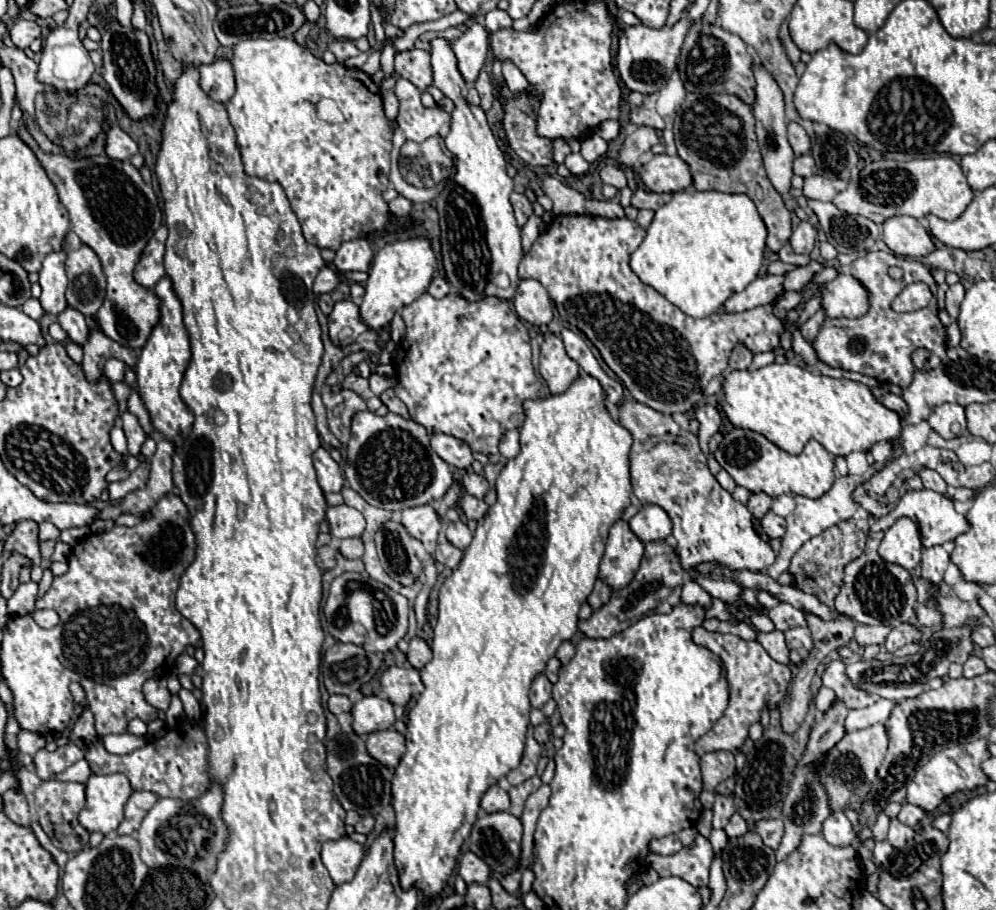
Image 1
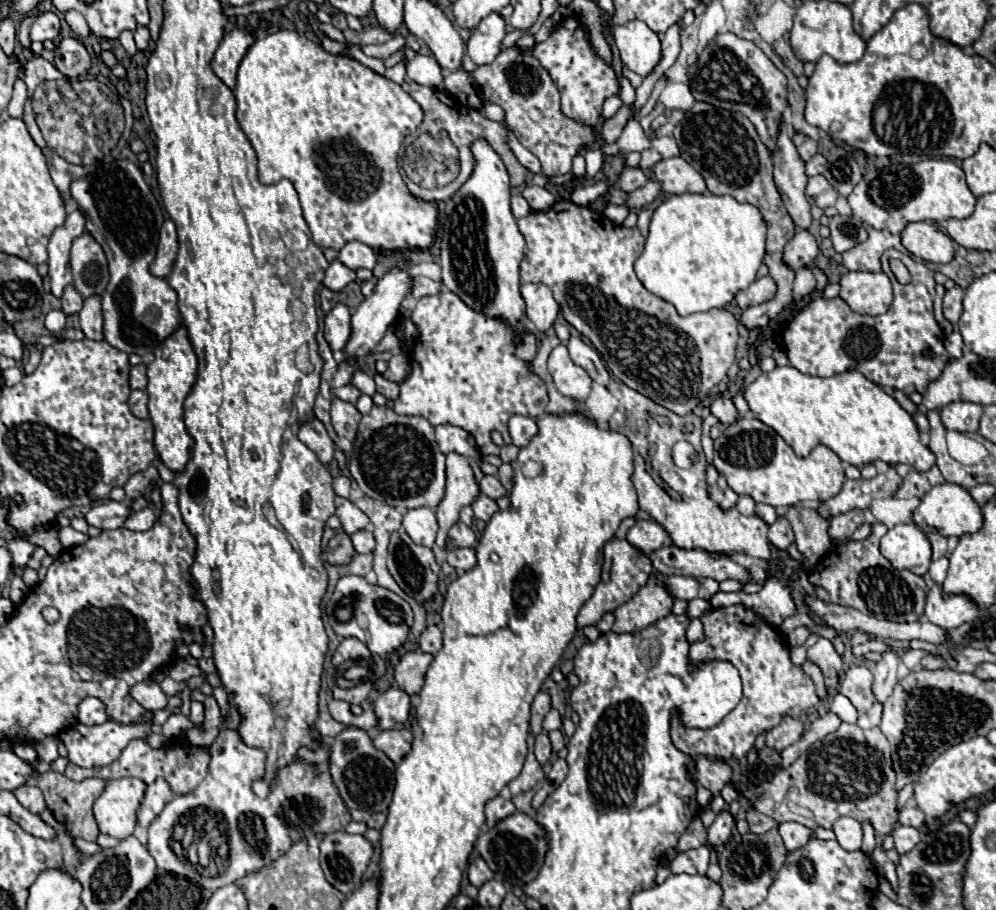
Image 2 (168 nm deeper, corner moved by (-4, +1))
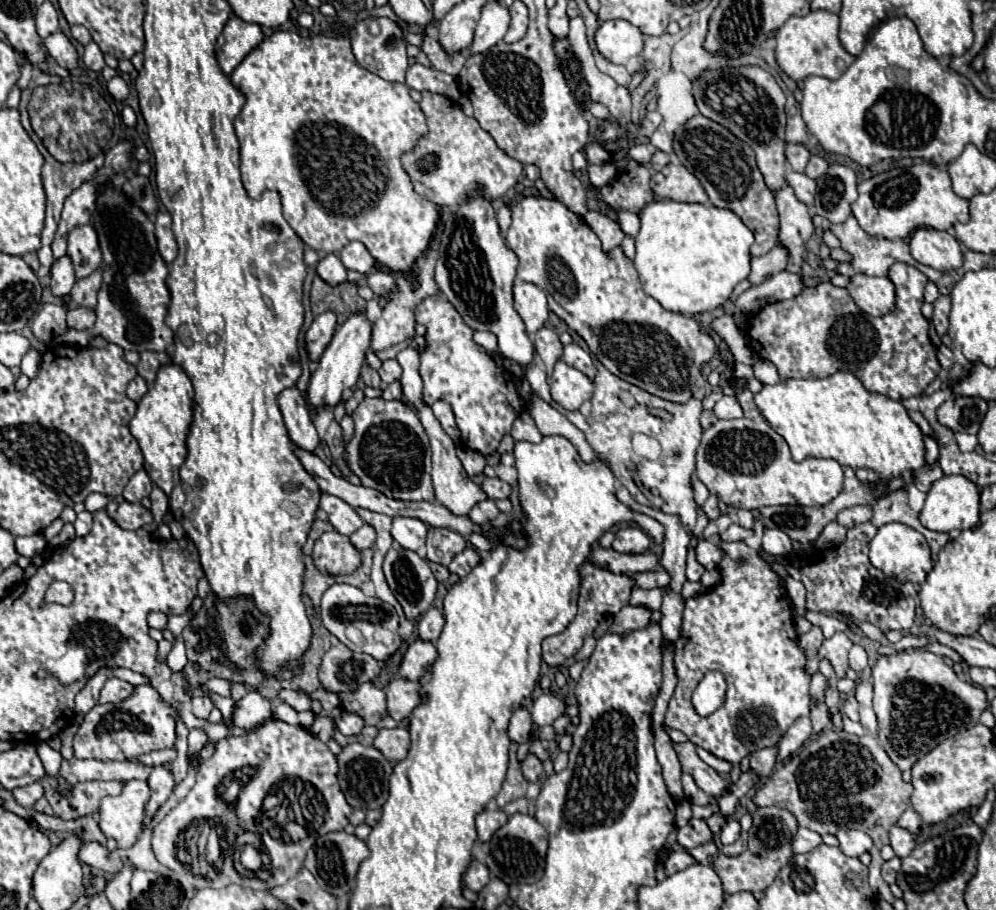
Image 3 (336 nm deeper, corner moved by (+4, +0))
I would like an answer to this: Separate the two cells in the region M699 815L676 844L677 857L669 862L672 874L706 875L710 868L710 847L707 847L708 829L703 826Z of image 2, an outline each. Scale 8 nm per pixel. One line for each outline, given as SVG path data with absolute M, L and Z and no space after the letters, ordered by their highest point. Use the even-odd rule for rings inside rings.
M698 815L692 823L689 823L687 831L679 837L675 847L676 852L685 852L707 845L708 829L703 826L701 821Z
M700 846L698 849L678 852L677 857L669 862L672 874L706 875L710 868L710 847Z

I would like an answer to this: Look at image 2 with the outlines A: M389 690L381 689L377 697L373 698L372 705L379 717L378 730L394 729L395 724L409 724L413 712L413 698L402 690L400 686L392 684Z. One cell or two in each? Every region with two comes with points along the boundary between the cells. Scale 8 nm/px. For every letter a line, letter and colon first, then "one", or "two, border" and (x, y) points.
A: one

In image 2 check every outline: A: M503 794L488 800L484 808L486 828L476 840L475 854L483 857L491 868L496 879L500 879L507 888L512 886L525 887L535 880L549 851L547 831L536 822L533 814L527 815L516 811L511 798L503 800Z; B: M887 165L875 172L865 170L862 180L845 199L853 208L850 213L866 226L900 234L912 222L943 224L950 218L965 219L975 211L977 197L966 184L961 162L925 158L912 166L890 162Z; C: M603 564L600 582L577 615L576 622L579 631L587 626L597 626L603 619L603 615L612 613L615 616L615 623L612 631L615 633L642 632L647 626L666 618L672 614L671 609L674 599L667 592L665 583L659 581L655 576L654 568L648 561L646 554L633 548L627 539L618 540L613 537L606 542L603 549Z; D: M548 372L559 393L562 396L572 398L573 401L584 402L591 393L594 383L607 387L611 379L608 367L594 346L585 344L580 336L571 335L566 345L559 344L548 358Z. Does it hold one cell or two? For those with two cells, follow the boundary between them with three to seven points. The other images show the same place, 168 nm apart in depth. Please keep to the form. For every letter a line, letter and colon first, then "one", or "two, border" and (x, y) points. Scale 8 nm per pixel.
A: two, border (515, 812), (507, 815), (494, 826), (486, 828)
B: one
C: two, border (653, 574), (629, 599), (618, 605), (611, 612)
D: two, border (566, 345), (569, 357), (594, 382)

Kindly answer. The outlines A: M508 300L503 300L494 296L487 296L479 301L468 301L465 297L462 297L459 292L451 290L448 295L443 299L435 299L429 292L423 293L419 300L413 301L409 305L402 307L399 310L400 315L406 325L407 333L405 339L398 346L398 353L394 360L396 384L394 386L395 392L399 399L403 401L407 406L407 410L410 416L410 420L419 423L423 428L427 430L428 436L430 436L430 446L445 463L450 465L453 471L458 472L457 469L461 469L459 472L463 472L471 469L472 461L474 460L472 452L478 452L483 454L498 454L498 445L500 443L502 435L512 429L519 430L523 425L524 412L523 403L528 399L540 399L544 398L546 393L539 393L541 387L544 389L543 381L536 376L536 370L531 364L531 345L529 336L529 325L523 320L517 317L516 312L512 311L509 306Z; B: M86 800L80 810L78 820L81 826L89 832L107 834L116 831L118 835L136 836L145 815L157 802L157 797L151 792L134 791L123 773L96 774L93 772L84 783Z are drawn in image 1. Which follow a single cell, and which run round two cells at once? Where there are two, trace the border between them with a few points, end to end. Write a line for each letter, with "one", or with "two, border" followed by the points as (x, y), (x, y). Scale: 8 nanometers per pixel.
A: two, border (430, 436), (439, 432), (450, 434), (462, 440), (471, 452)
B: two, border (134, 792), (128, 797), (123, 806), (123, 817), (116, 830)

